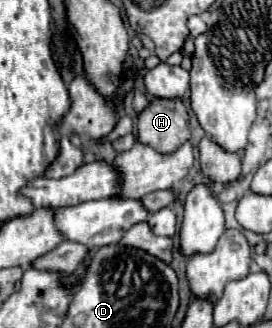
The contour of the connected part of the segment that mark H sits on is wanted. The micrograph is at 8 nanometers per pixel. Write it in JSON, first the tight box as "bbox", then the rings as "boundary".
{"bbox":[137,99,189,153],"boundary":[[[151,99],[137,119],[139,141],[159,153],[173,153],[189,141],[189,115],[181,99]]]}

